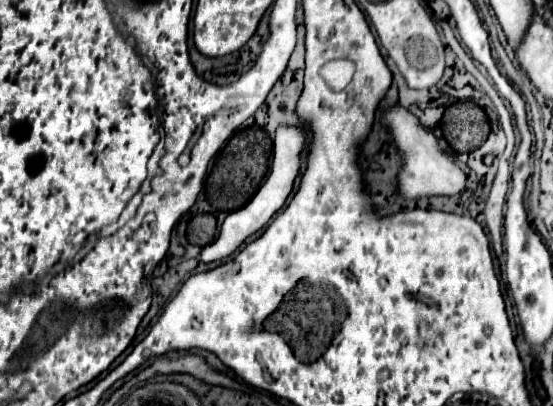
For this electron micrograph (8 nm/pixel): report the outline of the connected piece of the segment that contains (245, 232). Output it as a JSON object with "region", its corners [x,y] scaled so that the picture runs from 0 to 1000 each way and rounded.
{"region":[[[508,310],[508,315],[501,320],[501,335],[497,335],[497,394],[494,394],[494,414],[490,414],[486,438],[479,443],[479,453],[468,463],[468,473],[458,483],[458,493],[454,493],[450,502],[443,502],[439,512],[418,522],[418,527],[407,537],[392,591],[382,596],[382,601],[374,601],[374,606],[363,616],[363,640],[367,640],[367,645],[385,645],[385,640],[407,635],[407,631],[414,631],[418,621],[425,621],[443,586],[450,586],[454,576],[461,576],[465,567],[472,567],[472,562],[490,542],[490,532],[515,502],[519,483],[523,483],[526,468],[530,468],[533,433],[537,433],[537,424],[541,424],[548,345],[552,345],[552,325],[541,320],[541,315]]]}

